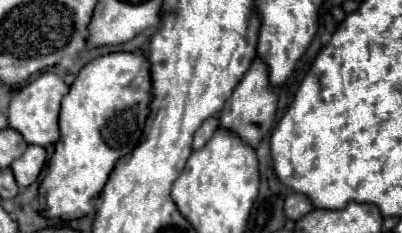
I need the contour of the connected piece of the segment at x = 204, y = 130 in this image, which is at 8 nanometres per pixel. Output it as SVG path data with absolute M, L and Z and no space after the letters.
M210 117L210 119L206 119L202 125L200 125L200 129L194 133L194 141L192 141L192 151L196 151L196 149L200 149L200 147L204 147L204 143L214 135L214 131L218 129L218 119L216 117Z

